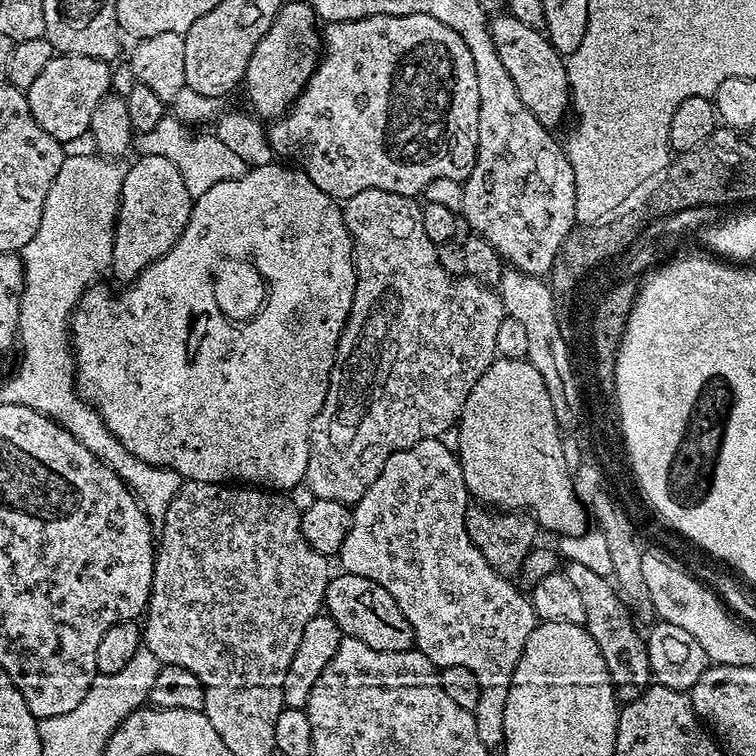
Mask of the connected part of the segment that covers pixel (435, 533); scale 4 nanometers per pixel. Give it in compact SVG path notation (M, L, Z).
M443 439L423 440L398 450L386 458L382 474L374 478L370 490L352 508L352 525L338 553L341 569L378 582L398 602L406 622L416 635L415 647L437 669L466 666L478 678L480 697L474 713L478 738L490 750L504 742L504 719L512 675L522 658L522 650L538 623L531 599L515 588L507 576L498 574L486 562L482 550L474 546L468 533L470 497L462 474L459 455L444 445Z

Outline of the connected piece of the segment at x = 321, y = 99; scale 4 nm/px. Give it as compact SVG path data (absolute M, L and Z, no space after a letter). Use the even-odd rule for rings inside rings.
M422 14L413 16L367 16L361 20L338 20L329 23L322 32L322 55L316 66L316 73L292 103L292 107L280 117L271 121L267 137L273 153L277 157L295 162L300 171L305 172L327 196L337 202L343 202L362 190L390 190L390 194L402 194L413 198L419 197L434 178L454 178L465 181L476 161L478 150L478 78L474 70L474 58L466 50L466 42L450 26Z

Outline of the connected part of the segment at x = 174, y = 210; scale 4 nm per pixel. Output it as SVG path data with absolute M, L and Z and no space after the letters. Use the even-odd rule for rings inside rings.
M140 156L136 161L127 165L122 194L120 195L120 209L116 215L116 234L114 236L114 250L110 265L111 275L116 275L120 282L134 282L142 274L142 270L149 268L158 258L162 258L178 242L178 238L186 230L186 222L192 213L194 199L187 192L185 183L179 176L179 170L164 157Z

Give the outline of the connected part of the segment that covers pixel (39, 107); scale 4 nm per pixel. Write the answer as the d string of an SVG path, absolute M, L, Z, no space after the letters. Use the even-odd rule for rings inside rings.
M53 55L50 62L38 74L34 86L26 90L30 114L34 122L50 138L58 141L67 141L78 138L88 132L90 118L94 115L94 106L102 102L104 96L109 95L112 84L112 72L109 61L90 58L89 56Z

